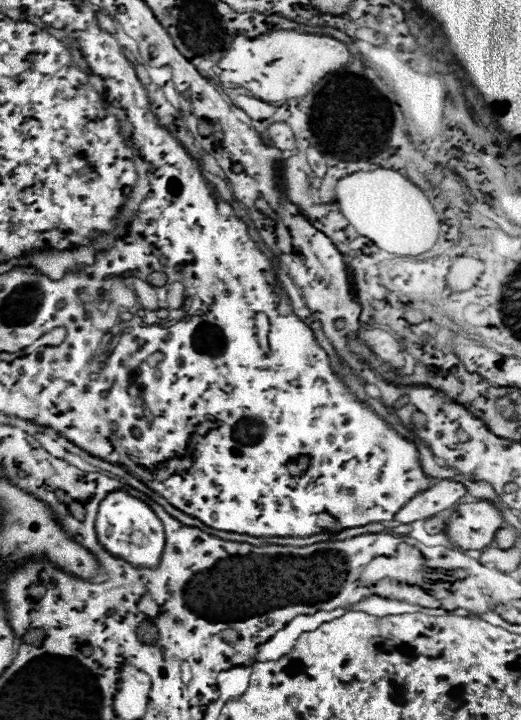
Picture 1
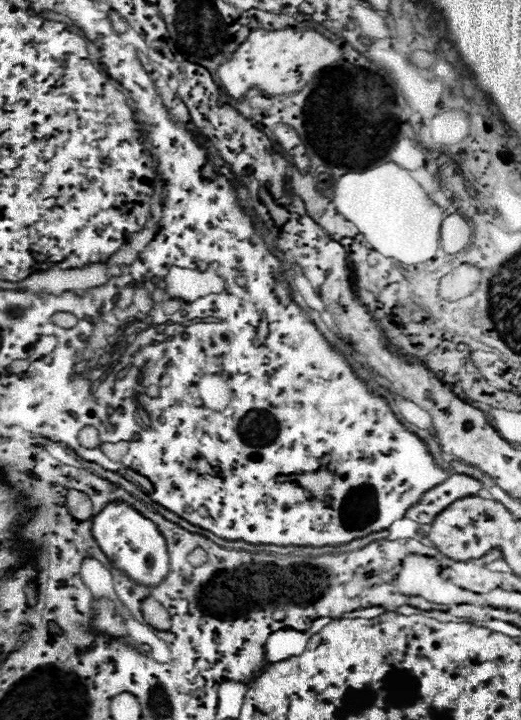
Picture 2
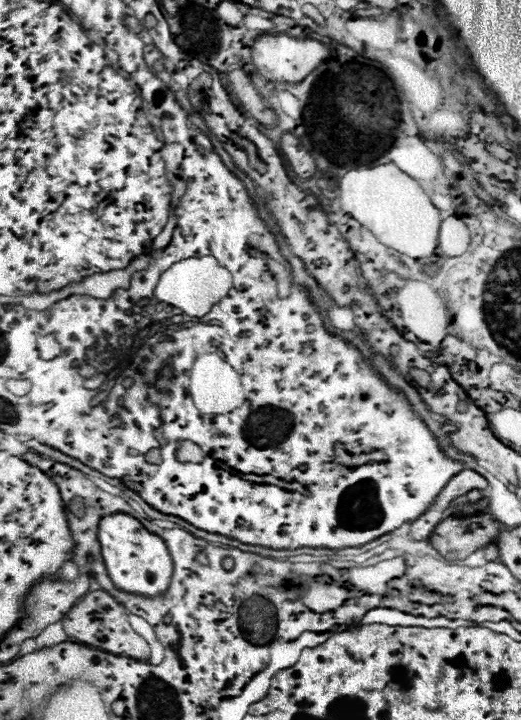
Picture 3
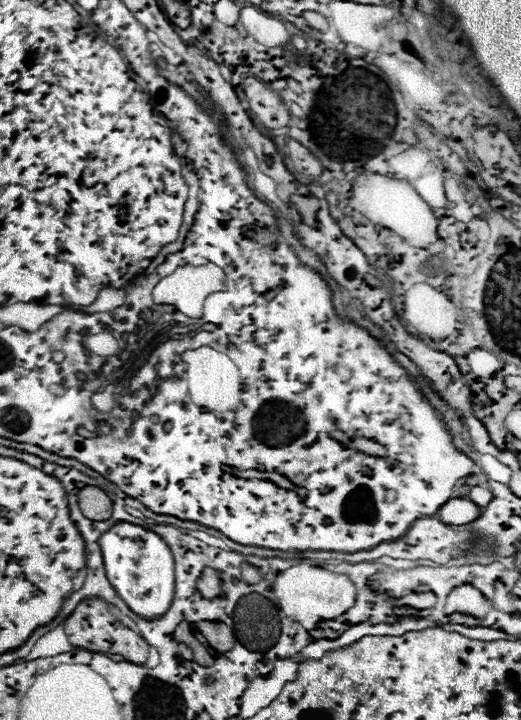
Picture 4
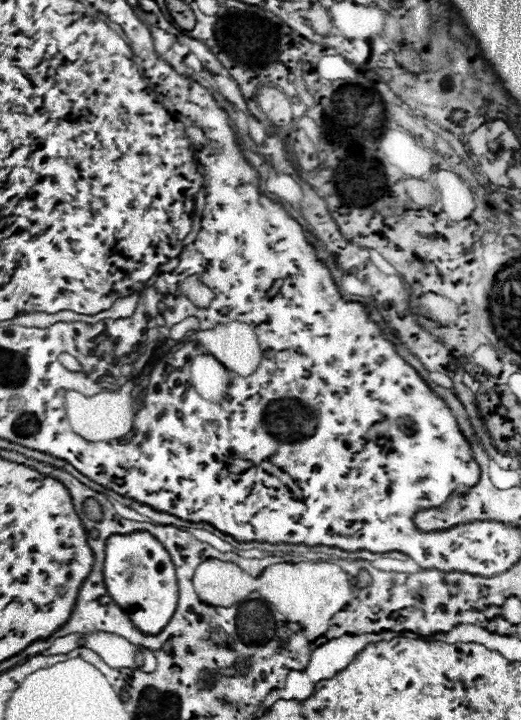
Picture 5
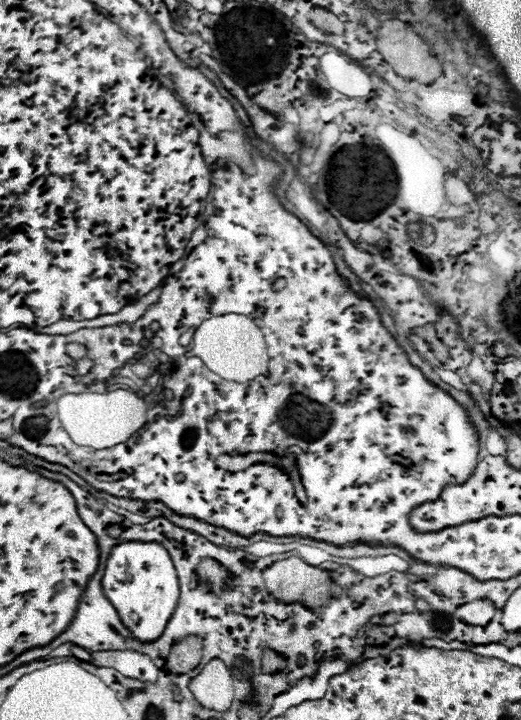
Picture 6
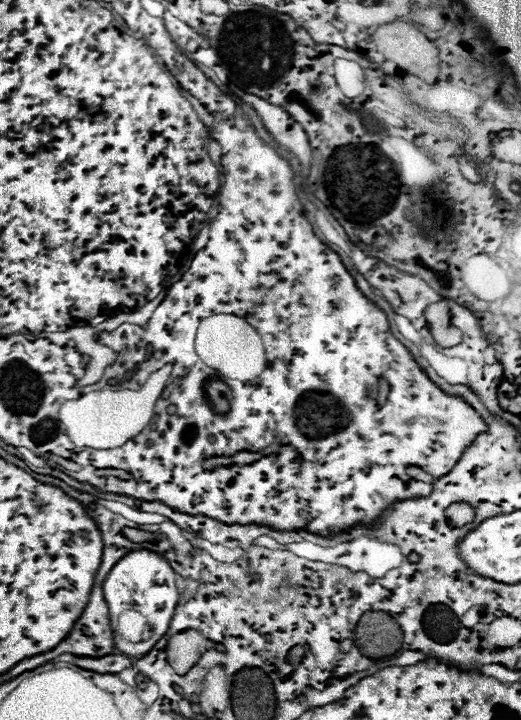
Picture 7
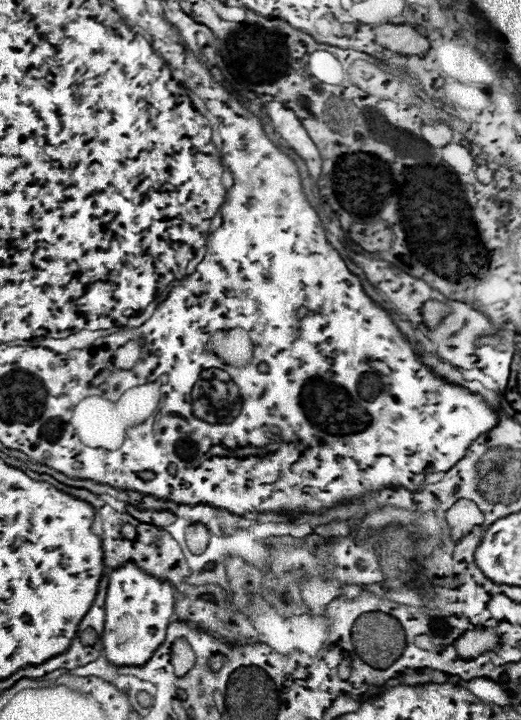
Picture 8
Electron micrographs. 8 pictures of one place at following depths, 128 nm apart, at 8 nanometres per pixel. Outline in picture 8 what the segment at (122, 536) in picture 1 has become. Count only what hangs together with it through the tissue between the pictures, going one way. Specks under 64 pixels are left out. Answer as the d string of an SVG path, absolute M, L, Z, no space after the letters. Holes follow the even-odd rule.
M126 562L124 566L112 570L108 576L108 592L106 592L106 620L104 620L104 658L114 666L142 666L146 664L154 650L164 642L166 628L170 624L174 612L174 588L168 580L160 580L134 562ZM124 614L134 618L132 624L120 622Z

